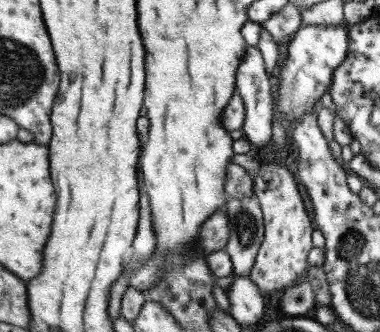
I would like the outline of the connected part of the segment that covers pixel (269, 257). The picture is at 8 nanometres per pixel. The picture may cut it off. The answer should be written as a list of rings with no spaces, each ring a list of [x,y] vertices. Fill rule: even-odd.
[[[287,161],[264,163],[253,176],[253,181],[255,197],[259,199],[265,217],[265,238],[250,276],[264,295],[274,295],[300,281],[308,269],[308,255],[314,249],[312,233],[315,225],[312,225],[312,217],[300,193],[299,181],[288,169]]]

